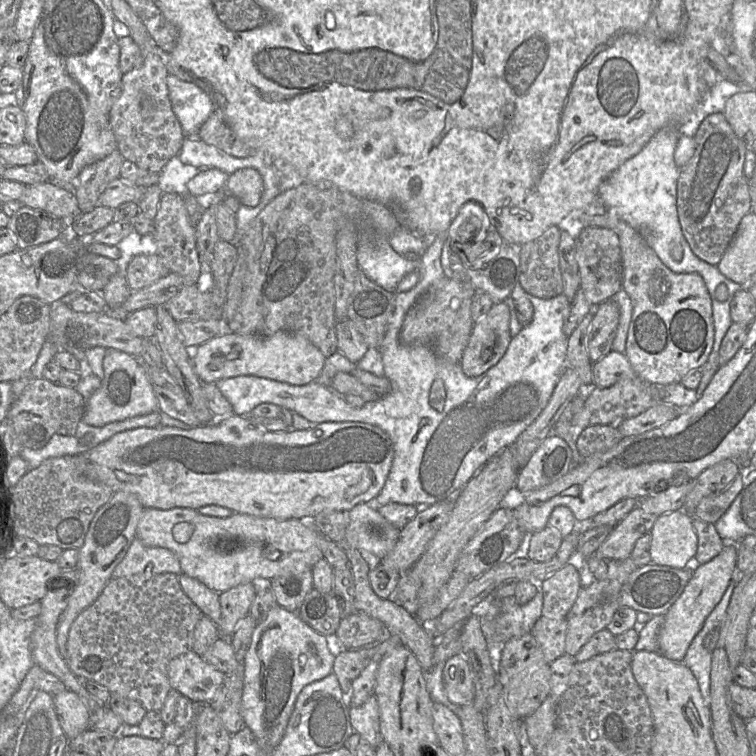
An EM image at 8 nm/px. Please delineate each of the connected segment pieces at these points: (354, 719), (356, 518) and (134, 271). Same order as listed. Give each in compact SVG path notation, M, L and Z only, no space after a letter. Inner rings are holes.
M375 695L361 706L350 706L350 722L362 740L366 740L374 748L383 742L380 730L379 704Z
M368 504L355 505L348 511L348 517L346 539L353 547L371 552L382 559L396 545L400 529L393 526Z
M154 253L135 256L125 270L125 277L132 290L145 288L169 274L160 257Z

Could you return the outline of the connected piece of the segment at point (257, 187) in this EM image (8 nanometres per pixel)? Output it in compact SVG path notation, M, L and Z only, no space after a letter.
M242 168L231 174L225 183L228 195L239 200L242 205L255 207L261 200L264 182L254 168Z

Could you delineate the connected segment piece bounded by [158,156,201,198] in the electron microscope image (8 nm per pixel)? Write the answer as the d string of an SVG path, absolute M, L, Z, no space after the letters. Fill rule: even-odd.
M174 156L159 172L158 184L163 193L176 193L185 198L187 183L200 172L197 167L184 164Z

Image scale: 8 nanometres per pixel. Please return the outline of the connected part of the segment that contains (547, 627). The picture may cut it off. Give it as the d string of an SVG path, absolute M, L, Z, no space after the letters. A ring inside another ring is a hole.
M541 615L530 633L539 644L546 662L549 664L565 654L567 632L566 619L551 619Z

